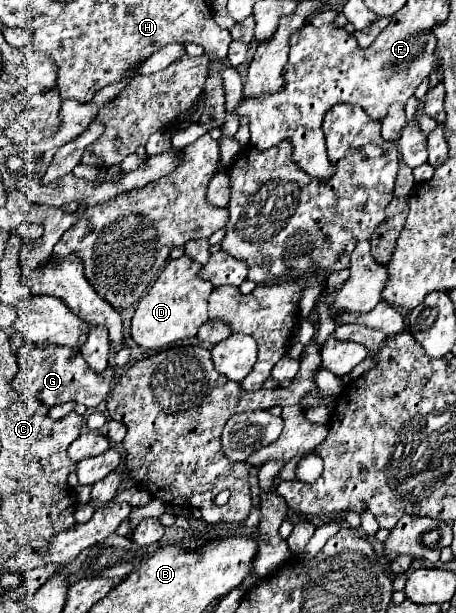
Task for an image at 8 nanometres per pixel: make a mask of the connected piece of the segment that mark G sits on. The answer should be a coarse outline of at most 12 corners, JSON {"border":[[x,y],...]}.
{"border":[[57,345],[17,353],[17,393],[47,407],[97,407],[113,367],[93,373]]}

